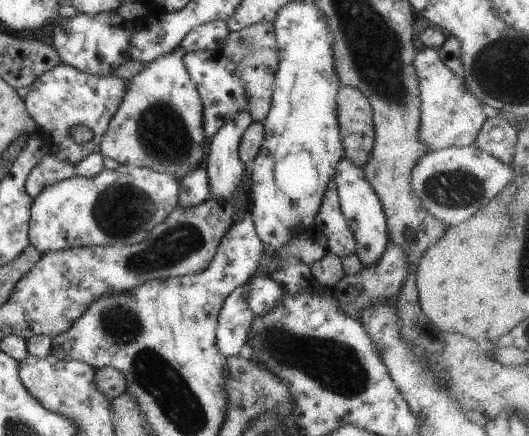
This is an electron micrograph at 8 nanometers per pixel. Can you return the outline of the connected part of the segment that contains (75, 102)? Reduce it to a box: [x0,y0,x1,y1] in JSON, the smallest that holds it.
[25,62,127,166]

